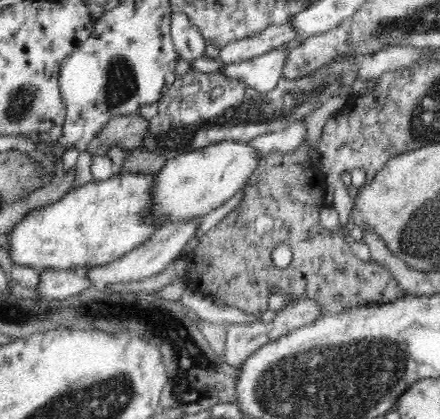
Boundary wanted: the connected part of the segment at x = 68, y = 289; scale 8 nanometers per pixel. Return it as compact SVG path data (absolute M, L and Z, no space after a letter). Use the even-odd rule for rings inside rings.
M47 270L39 272L37 289L44 299L64 300L90 287L98 288L94 281L89 280L78 270Z

